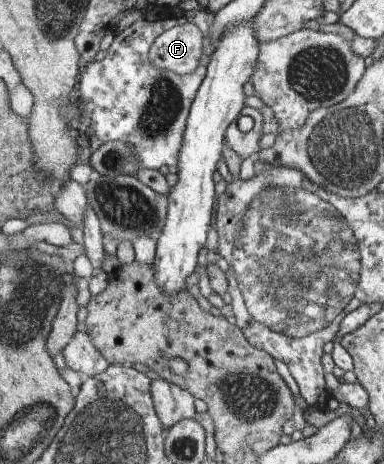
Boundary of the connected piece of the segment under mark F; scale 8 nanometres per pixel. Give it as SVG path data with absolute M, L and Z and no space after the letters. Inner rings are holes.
M196 24L166 29L150 51L151 63L181 75L192 74L203 63L203 33Z

